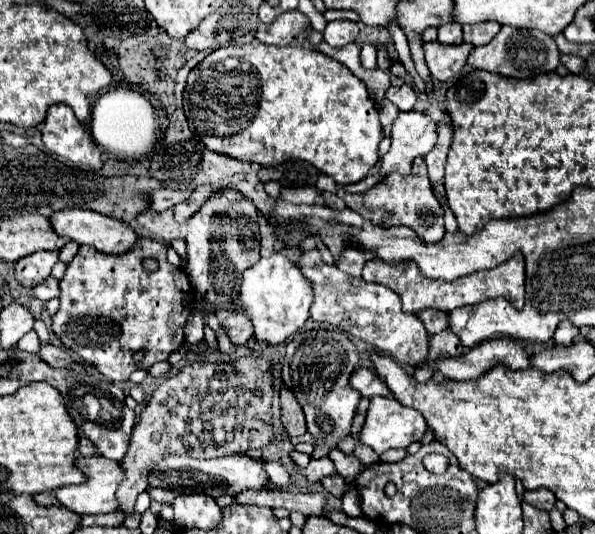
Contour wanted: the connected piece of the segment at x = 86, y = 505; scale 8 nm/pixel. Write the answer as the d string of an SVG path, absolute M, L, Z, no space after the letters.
M92 456L92 458L76 458L76 468L86 476L84 484L72 484L72 486L62 486L54 490L54 496L58 502L76 514L108 514L116 510L116 490L120 482L124 480L124 472L120 472L120 464L112 462L104 456Z

